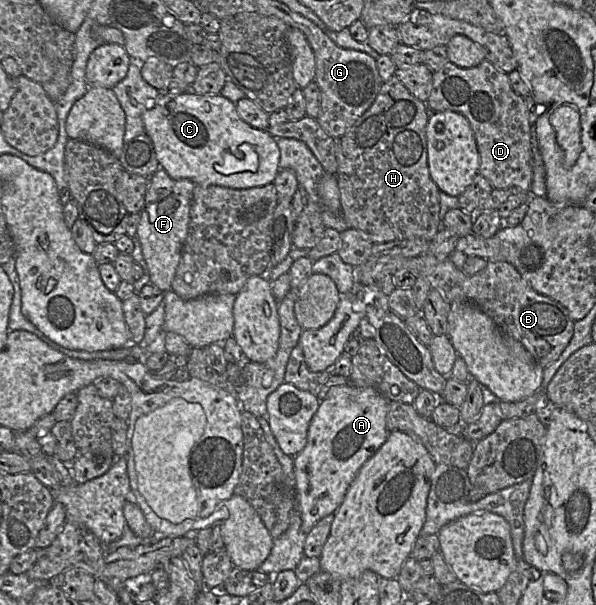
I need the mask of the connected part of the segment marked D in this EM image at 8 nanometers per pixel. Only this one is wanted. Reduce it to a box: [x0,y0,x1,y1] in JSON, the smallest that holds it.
[426,59,533,192]

